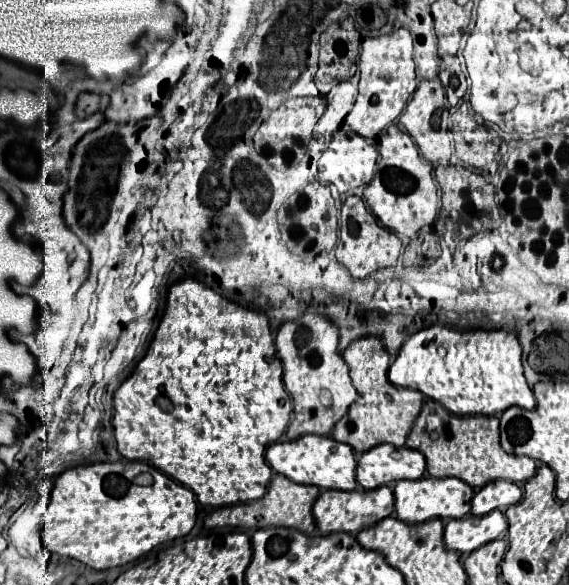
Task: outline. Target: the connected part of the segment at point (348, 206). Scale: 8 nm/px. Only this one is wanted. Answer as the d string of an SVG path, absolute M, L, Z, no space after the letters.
M349 195L343 201L339 239L341 239L341 243L337 243L337 247L335 247L337 261L341 261L351 271L351 275L357 279L365 279L369 273L373 273L381 267L395 265L401 255L401 249L403 249L401 239L391 229L377 225L377 219L373 217L373 213L367 211L363 197L359 197L359 195Z

